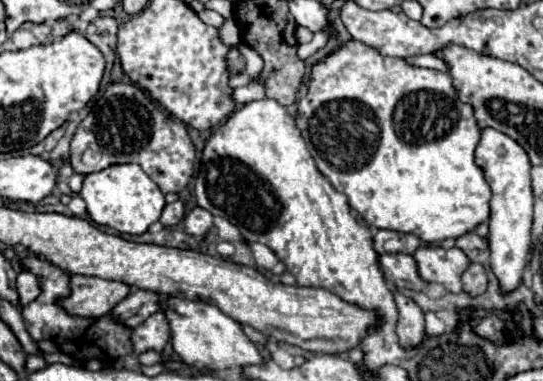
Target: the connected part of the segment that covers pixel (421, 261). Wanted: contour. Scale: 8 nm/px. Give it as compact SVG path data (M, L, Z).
M417 247L411 255L417 263L417 273L427 283L441 283L449 293L461 293L461 275L471 265L469 257L457 247Z

